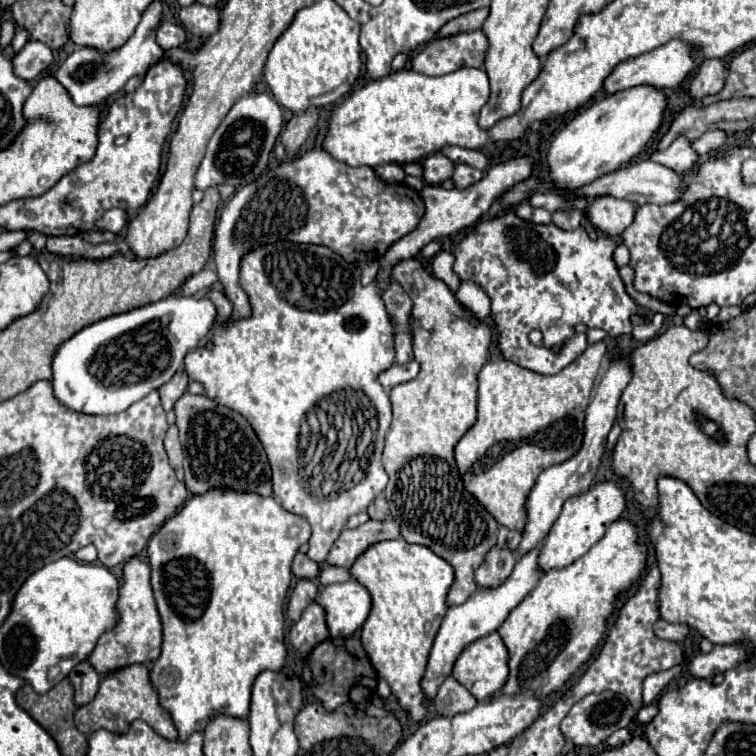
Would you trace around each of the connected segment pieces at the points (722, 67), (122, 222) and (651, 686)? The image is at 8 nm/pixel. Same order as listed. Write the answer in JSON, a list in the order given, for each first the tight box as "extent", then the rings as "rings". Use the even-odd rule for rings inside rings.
[{"extent":[690,58,726,100],"rings":[[[704,58],[698,74],[690,84],[690,94],[696,100],[708,94],[718,94],[724,88],[724,80],[726,80],[726,62],[718,58]]]},{"extent":[96,208,128,232],"rings":[[[112,208],[108,210],[96,224],[100,230],[110,230],[110,232],[120,232],[124,226],[126,226],[126,220],[128,220],[128,214],[126,210],[118,210],[118,208]]]},{"extent":[642,663,684,704],"rings":[[[684,663],[674,666],[669,670],[660,671],[648,675],[643,682],[642,697],[643,702],[650,704],[658,699],[661,695],[661,691],[677,676],[681,673],[684,667]]]}]

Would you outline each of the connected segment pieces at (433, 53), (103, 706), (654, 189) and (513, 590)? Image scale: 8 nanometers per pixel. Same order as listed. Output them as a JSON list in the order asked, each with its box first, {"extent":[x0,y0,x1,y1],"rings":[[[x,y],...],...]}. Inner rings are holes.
[{"extent":[412,30,488,76],"rings":[[[482,30],[464,32],[448,38],[436,38],[412,56],[412,70],[426,76],[444,76],[456,68],[480,68],[488,40]]]},{"extent":[74,664,178,740],"rings":[[[132,664],[128,668],[116,670],[114,674],[106,676],[100,682],[100,690],[98,690],[96,698],[90,704],[80,706],[74,714],[76,728],[86,736],[90,736],[94,730],[100,730],[100,728],[114,732],[114,734],[124,734],[124,732],[128,732],[128,724],[132,724],[132,720],[144,720],[150,728],[154,728],[166,740],[178,738],[178,732],[170,720],[170,714],[160,708],[158,692],[150,684],[148,670],[142,664]]]},{"extent":[574,160,688,206],"rings":[[[642,160],[642,162],[628,164],[616,172],[604,174],[574,194],[576,196],[616,196],[616,198],[630,200],[638,206],[640,204],[670,204],[670,202],[680,200],[680,192],[684,192],[686,186],[688,184],[684,182],[684,176],[680,176],[672,168],[666,168],[666,166],[656,164],[652,160]]]},{"extent":[422,546,544,700],"rings":[[[540,546],[538,548],[532,548],[530,552],[522,554],[512,570],[512,574],[500,584],[500,586],[494,586],[494,588],[484,588],[480,586],[464,604],[460,606],[450,606],[448,608],[448,614],[444,616],[442,620],[442,626],[436,634],[436,640],[434,640],[434,646],[432,646],[432,652],[430,652],[430,660],[428,660],[428,668],[426,668],[426,674],[422,678],[422,688],[428,696],[428,700],[432,700],[438,692],[438,686],[444,682],[444,678],[452,672],[452,666],[456,662],[456,658],[460,656],[460,652],[472,644],[474,640],[482,638],[482,636],[488,636],[492,632],[496,632],[500,628],[500,624],[508,618],[508,614],[524,600],[524,596],[536,586],[536,580],[540,580],[540,576],[544,574],[540,568],[538,568],[538,554],[540,554]]]}]

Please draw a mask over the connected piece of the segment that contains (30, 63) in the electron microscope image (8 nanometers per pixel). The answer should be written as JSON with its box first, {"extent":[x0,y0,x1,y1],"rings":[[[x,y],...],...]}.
{"extent":[14,40,54,80],"rings":[[[30,40],[16,56],[14,56],[14,72],[16,76],[24,78],[24,80],[34,80],[38,78],[42,72],[46,72],[52,62],[54,62],[54,54],[52,50],[38,40]]]}

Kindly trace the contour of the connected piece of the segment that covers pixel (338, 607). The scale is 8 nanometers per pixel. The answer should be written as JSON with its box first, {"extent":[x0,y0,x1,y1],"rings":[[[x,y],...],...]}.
{"extent":[318,580,372,638],"rings":[[[348,580],[342,584],[330,584],[318,596],[318,604],[326,610],[326,624],[332,638],[352,636],[366,622],[372,598],[370,592],[358,582]]]}

